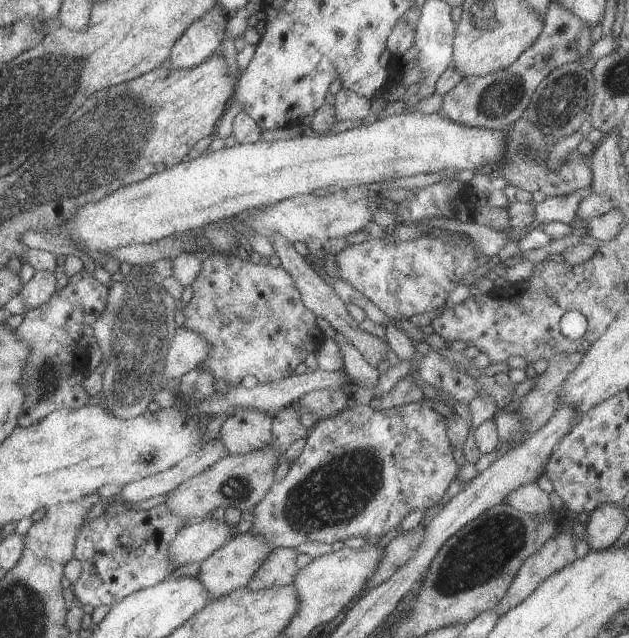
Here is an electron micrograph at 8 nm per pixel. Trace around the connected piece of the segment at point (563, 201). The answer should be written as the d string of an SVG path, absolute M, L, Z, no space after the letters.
M590 186L568 195L546 196L544 201L534 203L536 220L543 225L550 221L572 223L577 218L579 203L592 193L594 188Z

